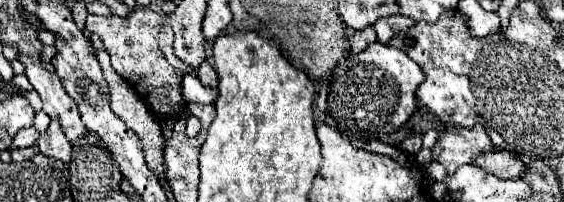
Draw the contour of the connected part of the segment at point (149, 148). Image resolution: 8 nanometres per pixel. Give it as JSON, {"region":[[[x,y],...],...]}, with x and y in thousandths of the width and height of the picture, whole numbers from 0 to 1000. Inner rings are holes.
{"region":[[[170,248],[170,277],[177,297],[177,327],[181,327],[181,356],[188,376],[188,406],[195,426],[195,515],[199,515],[199,554],[209,574],[209,584],[220,584],[220,604],[241,653],[241,668],[248,693],[252,693],[252,733],[255,772],[259,772],[259,802],[262,822],[277,851],[277,861],[291,861],[291,743],[287,743],[287,713],[291,713],[291,673],[287,673],[287,644],[284,644],[284,614],[280,594],[273,594],[273,574],[266,564],[262,525],[245,485],[245,465],[238,455],[238,436],[199,337],[195,317],[195,277],[191,257],[184,248]]]}

